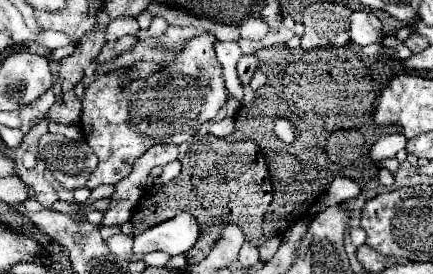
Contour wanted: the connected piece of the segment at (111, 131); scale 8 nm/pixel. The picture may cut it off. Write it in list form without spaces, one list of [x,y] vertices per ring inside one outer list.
[[[210,32],[192,38],[180,56],[166,66],[166,70],[132,82],[128,88],[118,86],[122,76],[122,68],[100,76],[90,88],[86,88],[82,100],[82,134],[98,156],[98,168],[86,182],[86,188],[90,190],[100,184],[114,184],[126,178],[132,172],[132,164],[148,148],[190,140],[190,132],[194,130],[196,134],[204,122],[214,120],[228,98]]]

